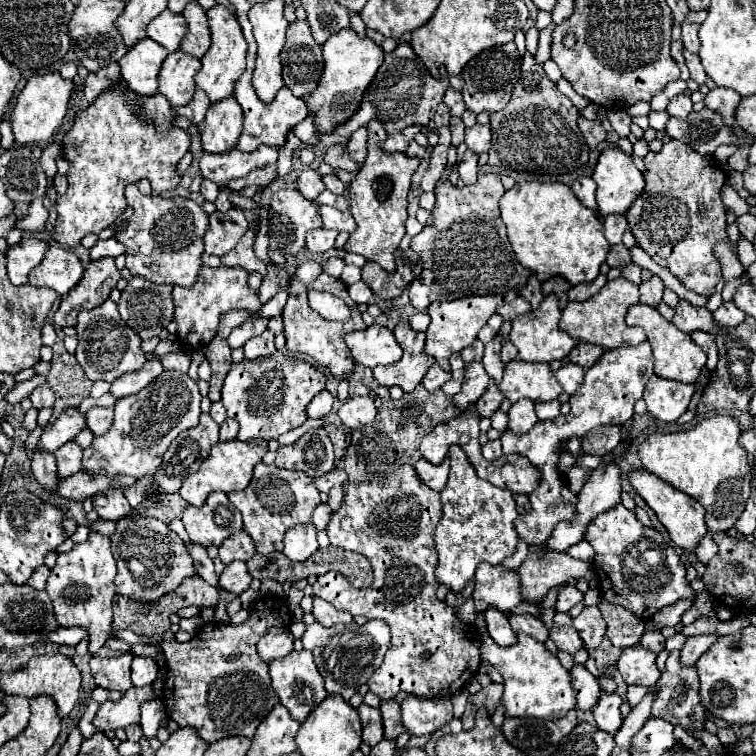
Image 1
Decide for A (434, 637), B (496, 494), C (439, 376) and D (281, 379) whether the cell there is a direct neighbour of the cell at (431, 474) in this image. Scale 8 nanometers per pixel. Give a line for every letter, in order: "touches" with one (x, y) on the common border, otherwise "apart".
A: touches (424, 481)
B: touches (447, 473)
C: apart
D: apart

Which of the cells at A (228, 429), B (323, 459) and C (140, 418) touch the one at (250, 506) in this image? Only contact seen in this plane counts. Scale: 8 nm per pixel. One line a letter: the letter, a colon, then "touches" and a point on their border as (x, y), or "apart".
A: apart
B: touches (293, 469)
C: apart

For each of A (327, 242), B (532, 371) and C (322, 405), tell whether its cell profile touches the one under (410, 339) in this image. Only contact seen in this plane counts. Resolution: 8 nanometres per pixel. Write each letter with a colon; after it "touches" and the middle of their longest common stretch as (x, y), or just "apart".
A: apart
B: apart
C: apart

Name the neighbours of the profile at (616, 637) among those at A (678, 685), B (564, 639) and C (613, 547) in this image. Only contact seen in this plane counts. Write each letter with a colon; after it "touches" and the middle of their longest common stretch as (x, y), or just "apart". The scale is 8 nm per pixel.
A: apart
B: apart
C: touches (621, 606)

